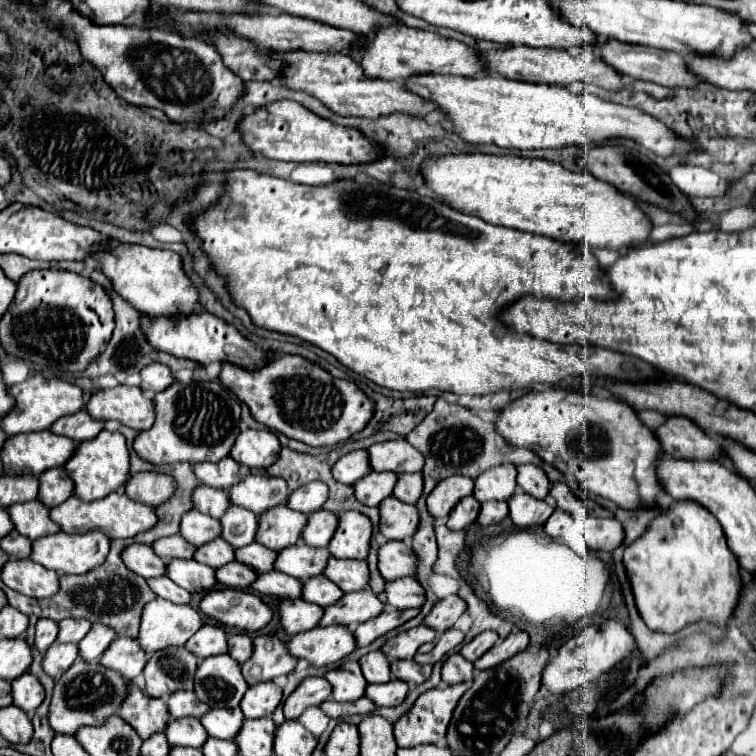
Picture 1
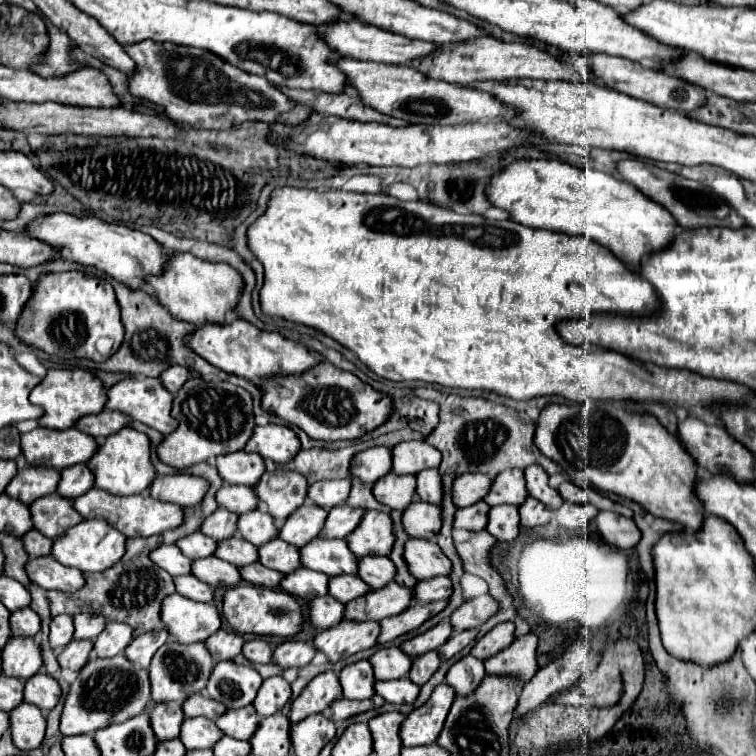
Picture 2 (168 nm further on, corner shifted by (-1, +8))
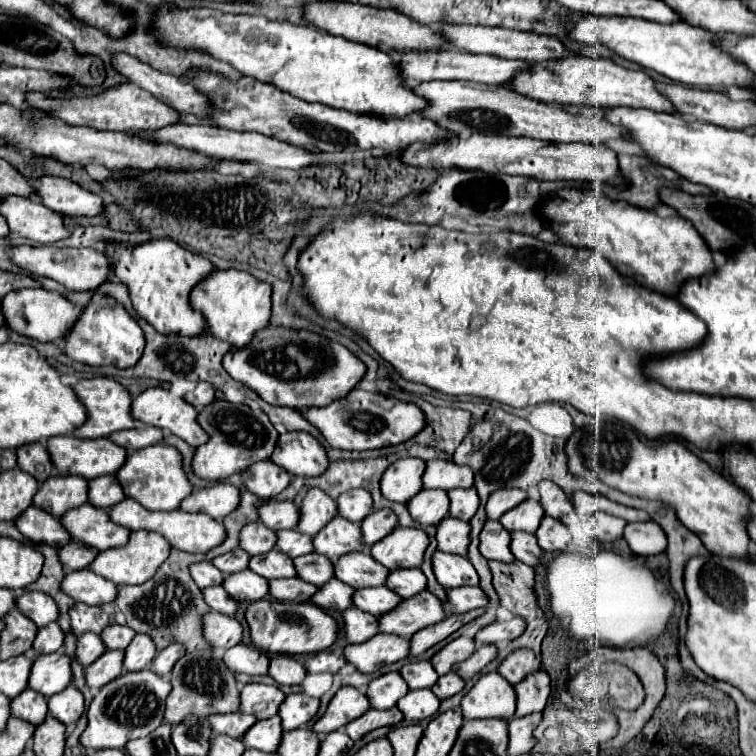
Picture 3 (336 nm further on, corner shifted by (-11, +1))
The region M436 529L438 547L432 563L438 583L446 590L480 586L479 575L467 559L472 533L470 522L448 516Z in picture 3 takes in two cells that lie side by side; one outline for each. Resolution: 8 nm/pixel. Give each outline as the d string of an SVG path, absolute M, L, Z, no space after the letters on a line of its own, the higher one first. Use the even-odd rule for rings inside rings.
M448 516L436 529L437 550L463 557L468 555L472 533L470 522Z
M437 550L432 558L435 577L446 590L455 587L480 586L479 575L467 556Z

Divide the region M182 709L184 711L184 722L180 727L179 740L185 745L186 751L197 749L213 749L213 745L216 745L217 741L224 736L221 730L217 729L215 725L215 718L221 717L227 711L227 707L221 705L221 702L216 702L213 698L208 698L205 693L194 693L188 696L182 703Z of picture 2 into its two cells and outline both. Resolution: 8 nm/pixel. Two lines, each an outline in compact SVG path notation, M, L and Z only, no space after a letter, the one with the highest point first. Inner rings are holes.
M203 692L188 696L182 703L182 709L186 718L207 717L211 720L221 717L221 714L228 710L221 702L208 698Z
M191 717L185 718L180 727L179 740L185 745L186 751L197 749L213 749L213 745L216 745L217 741L224 736L221 730L217 729L215 721L207 717Z

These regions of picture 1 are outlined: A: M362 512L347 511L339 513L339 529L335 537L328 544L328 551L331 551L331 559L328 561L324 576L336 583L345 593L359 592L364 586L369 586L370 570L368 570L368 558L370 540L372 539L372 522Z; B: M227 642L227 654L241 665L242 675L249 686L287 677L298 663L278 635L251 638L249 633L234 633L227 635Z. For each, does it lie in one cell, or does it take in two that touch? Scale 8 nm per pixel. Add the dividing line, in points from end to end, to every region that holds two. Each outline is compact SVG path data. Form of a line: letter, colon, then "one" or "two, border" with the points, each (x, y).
A: two, border (331, 557), (348, 558), (365, 560)
B: two, border (253, 638), (252, 653), (241, 665)

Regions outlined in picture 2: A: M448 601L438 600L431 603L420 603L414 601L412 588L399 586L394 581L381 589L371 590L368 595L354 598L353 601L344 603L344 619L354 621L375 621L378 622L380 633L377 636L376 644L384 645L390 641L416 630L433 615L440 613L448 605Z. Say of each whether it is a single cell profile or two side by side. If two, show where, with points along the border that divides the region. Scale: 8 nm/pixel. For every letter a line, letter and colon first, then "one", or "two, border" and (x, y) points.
A: two, border (413, 600), (405, 609), (381, 619), (378, 623)

